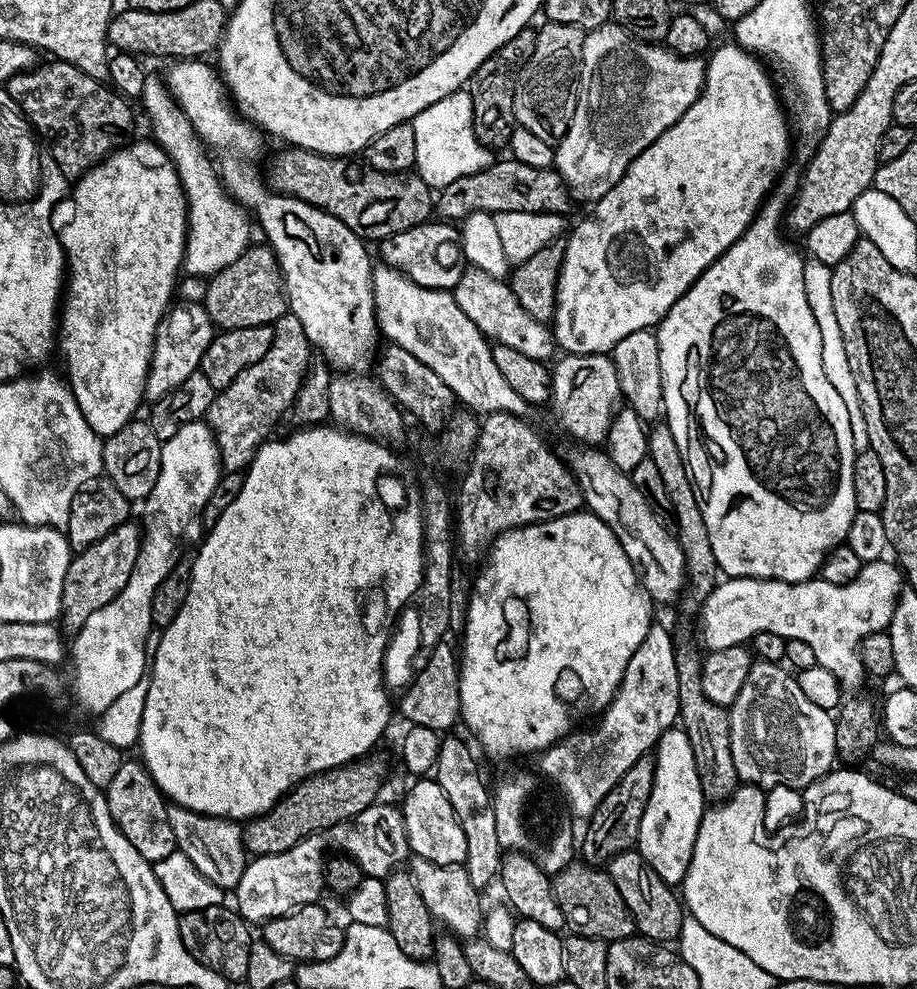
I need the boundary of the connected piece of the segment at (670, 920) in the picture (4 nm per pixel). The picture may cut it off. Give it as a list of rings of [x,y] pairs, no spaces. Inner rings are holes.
[[[629,850],[618,854],[606,865],[608,876],[618,886],[618,894],[622,894],[622,902],[626,902],[626,910],[636,923],[636,930],[646,940],[657,942],[679,941],[686,909],[681,897],[674,893],[673,885],[667,884],[644,860],[639,850]],[[672,940],[672,941],[668,941]]]

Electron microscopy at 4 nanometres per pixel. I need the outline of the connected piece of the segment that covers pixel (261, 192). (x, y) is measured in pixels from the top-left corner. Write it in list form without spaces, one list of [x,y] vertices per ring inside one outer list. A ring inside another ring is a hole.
[[[200,58],[175,61],[166,73],[168,91],[193,123],[228,195],[241,208],[251,210],[255,223],[256,220],[260,223],[268,239],[265,240],[267,247],[276,253],[280,273],[284,275],[288,312],[302,322],[309,344],[319,355],[321,352],[320,356],[333,369],[336,367],[348,374],[367,373],[378,356],[371,280],[374,260],[368,257],[369,245],[338,222],[338,218],[293,196],[282,196],[269,189],[261,165],[260,168],[256,165],[265,137],[255,124],[236,111],[217,69],[204,63],[208,62]]]

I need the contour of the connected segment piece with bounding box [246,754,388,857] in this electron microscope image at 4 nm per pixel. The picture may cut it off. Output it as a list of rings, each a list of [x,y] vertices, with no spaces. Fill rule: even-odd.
[[[369,754],[355,762],[349,762],[339,768],[331,768],[319,772],[316,776],[306,778],[302,783],[295,784],[291,792],[287,792],[274,807],[264,816],[257,816],[246,828],[246,847],[253,857],[282,854],[290,850],[299,840],[308,836],[327,833],[327,828],[335,824],[347,825],[356,816],[362,814],[367,807],[377,803],[380,787],[384,784],[384,775],[388,772],[388,760],[384,756]]]

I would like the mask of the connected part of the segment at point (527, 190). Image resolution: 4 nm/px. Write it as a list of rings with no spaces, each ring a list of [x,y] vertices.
[[[511,158],[497,159],[488,167],[474,174],[466,174],[446,187],[439,189],[434,200],[434,208],[441,212],[448,222],[463,222],[467,216],[475,212],[554,212],[568,214],[574,205],[574,197],[568,191],[555,167],[539,168],[526,166],[526,162],[518,162]]]

